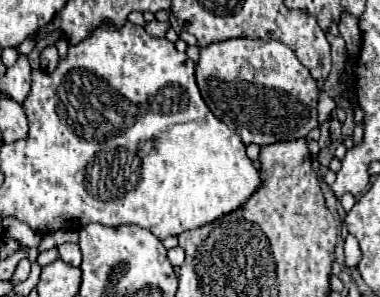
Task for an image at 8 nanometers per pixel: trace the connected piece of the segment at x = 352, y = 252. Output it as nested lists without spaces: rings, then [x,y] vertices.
[[[346,236],[346,242],[344,242],[344,260],[350,268],[356,268],[356,264],[360,262],[360,246],[358,246],[358,240],[354,236]]]

